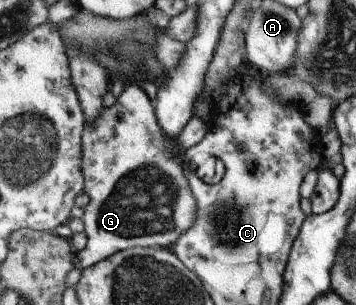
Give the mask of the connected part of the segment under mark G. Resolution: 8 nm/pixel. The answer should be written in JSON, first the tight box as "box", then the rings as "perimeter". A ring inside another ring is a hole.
{"box":[72,84,206,268],"perimeter":[[[134,84],[124,86],[115,104],[100,110],[94,122],[84,122],[80,136],[80,170],[84,177],[83,192],[88,196],[81,217],[86,244],[82,250],[72,249],[73,268],[92,266],[128,247],[160,246],[169,249],[178,235],[188,230],[192,222],[196,222],[196,198],[192,198],[192,192],[184,178],[182,155],[187,148],[198,144],[206,131],[206,124],[192,115],[176,140],[168,138],[156,122],[156,114],[148,97]]]}

